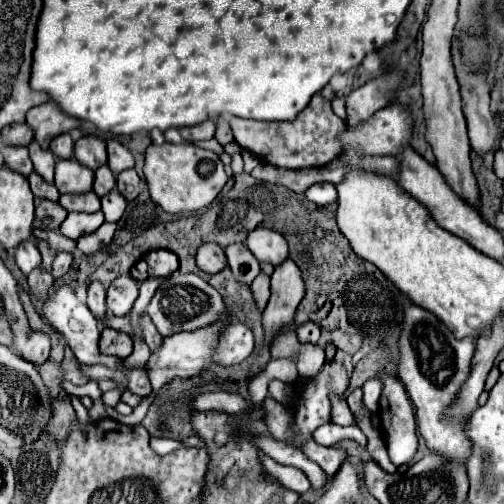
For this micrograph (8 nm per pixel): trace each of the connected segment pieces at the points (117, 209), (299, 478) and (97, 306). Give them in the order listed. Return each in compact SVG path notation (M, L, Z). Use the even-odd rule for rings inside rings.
M116 188L102 198L102 214L104 214L106 222L118 222L122 218L124 210L126 210L126 200Z
M260 454L260 464L262 464L262 468L264 468L270 476L274 476L274 480L279 481L279 483L287 489L302 495L311 488L310 481L300 469L292 466L282 466L282 464L274 462L274 460L272 460L270 456L266 456L266 454Z
M100 282L88 284L88 308L98 322L104 320L104 316L106 316L106 290Z

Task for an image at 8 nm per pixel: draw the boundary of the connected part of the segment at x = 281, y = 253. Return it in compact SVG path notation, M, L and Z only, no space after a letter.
M256 228L248 234L246 240L248 250L252 250L252 254L256 256L256 260L260 264L268 262L272 266L282 264L288 258L288 242L284 236L280 236L274 230L268 228Z

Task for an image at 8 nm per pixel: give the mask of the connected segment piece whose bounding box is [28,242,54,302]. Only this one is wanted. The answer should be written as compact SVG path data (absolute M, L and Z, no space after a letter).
M38 242L38 250L42 254L42 264L28 276L28 286L30 286L30 292L44 302L44 296L48 296L48 292L50 292L50 288L54 284L54 280L50 276L52 256L50 256L48 244L44 244L44 242Z

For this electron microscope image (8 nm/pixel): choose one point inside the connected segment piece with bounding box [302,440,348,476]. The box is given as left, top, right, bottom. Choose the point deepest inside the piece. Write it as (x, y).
(328, 459)

